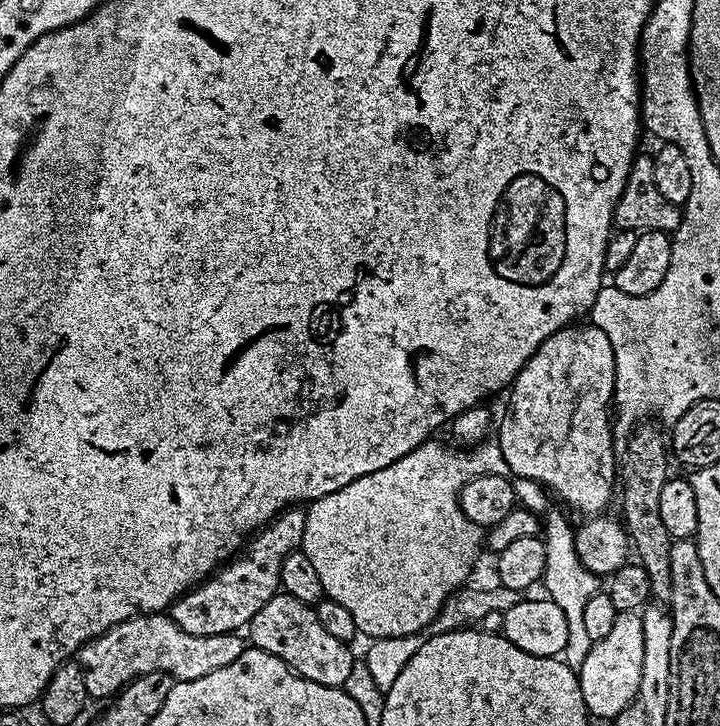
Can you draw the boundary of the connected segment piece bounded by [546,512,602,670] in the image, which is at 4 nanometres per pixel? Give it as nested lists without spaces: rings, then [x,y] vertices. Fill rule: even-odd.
[[[552,512],[546,516],[546,543],[548,545],[548,567],[546,569],[546,585],[548,584],[547,599],[558,604],[559,609],[566,614],[567,629],[569,638],[566,640],[562,659],[571,668],[579,670],[586,654],[592,649],[594,641],[590,633],[586,631],[586,602],[594,598],[596,592],[601,591],[602,580],[595,572],[586,570],[576,553],[576,533],[573,525],[564,521],[560,512]],[[548,532],[548,536],[547,536]]]

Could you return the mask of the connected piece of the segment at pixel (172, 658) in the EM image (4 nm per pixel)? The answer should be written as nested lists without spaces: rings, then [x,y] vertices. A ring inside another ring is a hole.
[[[141,614],[126,622],[118,622],[118,626],[106,630],[106,634],[83,644],[78,653],[78,663],[89,697],[93,701],[107,701],[142,674],[165,672],[176,682],[206,678],[206,674],[230,666],[234,658],[244,653],[245,647],[245,637],[234,632],[205,636],[186,634],[186,630],[173,622],[171,615]]]

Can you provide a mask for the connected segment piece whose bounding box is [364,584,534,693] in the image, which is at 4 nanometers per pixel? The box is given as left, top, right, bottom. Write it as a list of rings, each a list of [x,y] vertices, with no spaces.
[[[494,584],[488,587],[465,586],[461,589],[457,589],[448,596],[439,614],[428,624],[428,627],[424,631],[425,633],[416,633],[414,635],[403,636],[402,638],[372,640],[369,643],[370,646],[366,652],[366,657],[364,657],[364,663],[367,669],[370,670],[374,683],[377,684],[380,690],[386,693],[405,668],[410,658],[428,642],[427,637],[431,638],[444,632],[475,627],[479,625],[478,622],[482,621],[486,616],[494,612],[503,614],[515,604],[520,604],[520,602],[524,600],[531,599],[533,594],[532,588],[524,588],[522,590],[508,589],[508,587],[504,587],[501,584]]]

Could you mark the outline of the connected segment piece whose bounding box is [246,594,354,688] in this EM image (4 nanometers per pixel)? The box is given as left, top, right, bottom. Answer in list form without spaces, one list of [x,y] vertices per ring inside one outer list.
[[[277,594],[254,614],[254,618],[246,626],[246,636],[251,647],[266,650],[266,654],[274,654],[285,666],[292,669],[302,678],[310,682],[318,682],[322,686],[343,688],[354,656],[347,643],[337,640],[322,626],[313,605],[298,602],[298,598],[287,594]]]

